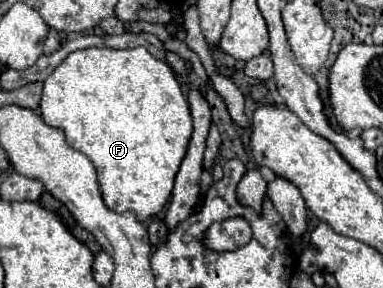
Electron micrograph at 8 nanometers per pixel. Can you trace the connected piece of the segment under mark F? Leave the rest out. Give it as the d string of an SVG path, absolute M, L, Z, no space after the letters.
M87 47L73 51L45 79L39 111L45 123L65 131L65 139L73 149L93 161L103 201L111 211L133 211L139 221L145 221L165 207L193 131L189 105L173 69L165 61L153 57L145 47Z

